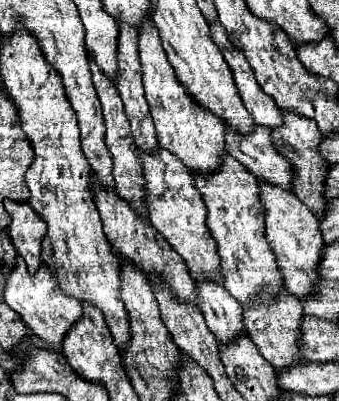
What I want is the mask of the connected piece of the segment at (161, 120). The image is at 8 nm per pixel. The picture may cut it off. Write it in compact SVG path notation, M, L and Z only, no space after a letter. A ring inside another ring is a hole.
M147 21L141 27L139 55L141 55L141 65L143 65L145 97L149 101L151 115L157 127L159 145L163 145L163 149L167 149L169 153L175 153L175 157L179 157L179 161L183 161L183 165L187 165L191 173L195 175L215 173L215 169L221 165L221 157L227 153L225 151L225 127L215 115L201 109L187 95L187 91L175 77L175 71L165 57L159 33L151 21Z

